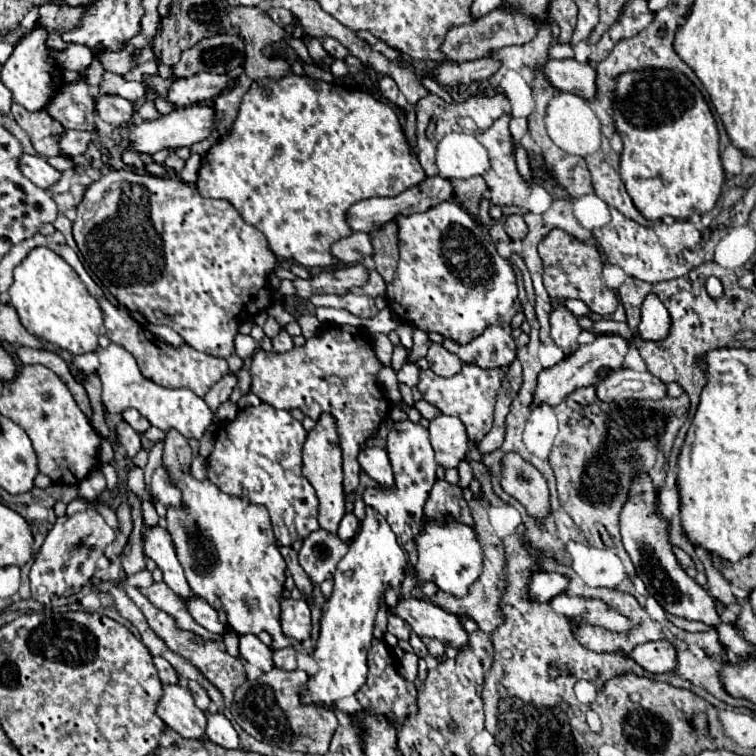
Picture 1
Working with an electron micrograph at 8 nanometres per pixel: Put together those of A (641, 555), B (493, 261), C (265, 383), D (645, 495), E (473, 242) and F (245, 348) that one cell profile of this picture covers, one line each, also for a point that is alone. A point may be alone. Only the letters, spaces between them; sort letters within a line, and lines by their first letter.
A D
B E
C
F

